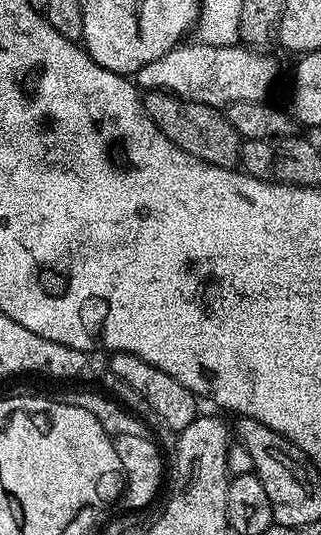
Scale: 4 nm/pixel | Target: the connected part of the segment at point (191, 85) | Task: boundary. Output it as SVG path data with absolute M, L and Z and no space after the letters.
M194 40L191 46L173 46L160 60L144 64L136 75L136 82L143 91L175 94L188 102L225 108L237 102L260 102L267 97L270 85L278 74L278 66L266 55L245 44L212 47Z

